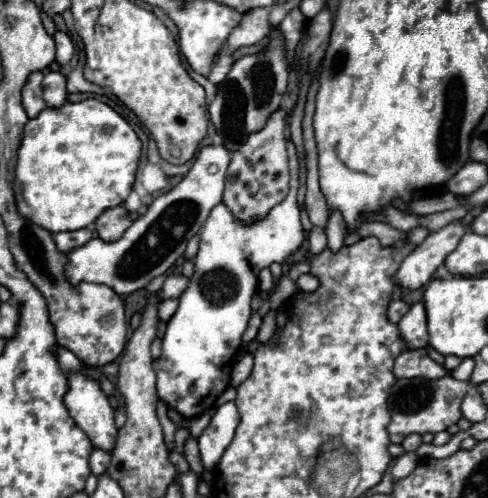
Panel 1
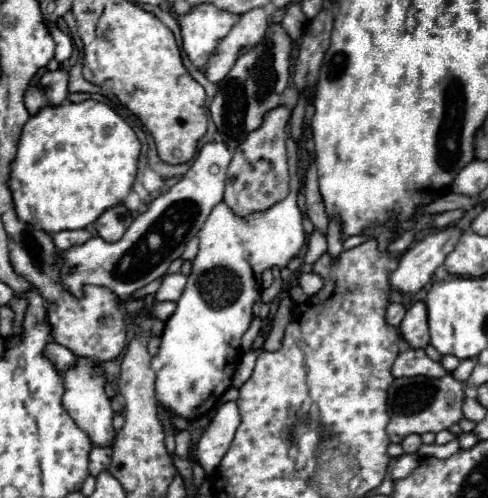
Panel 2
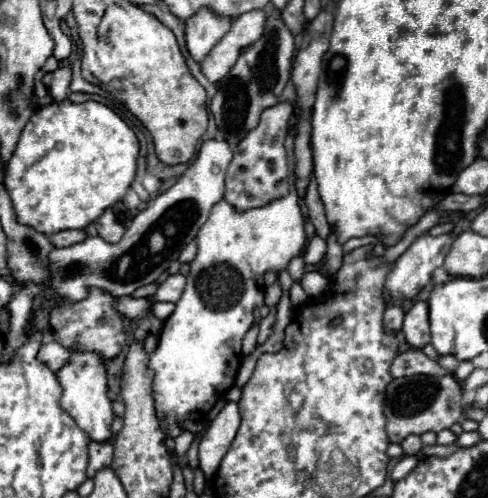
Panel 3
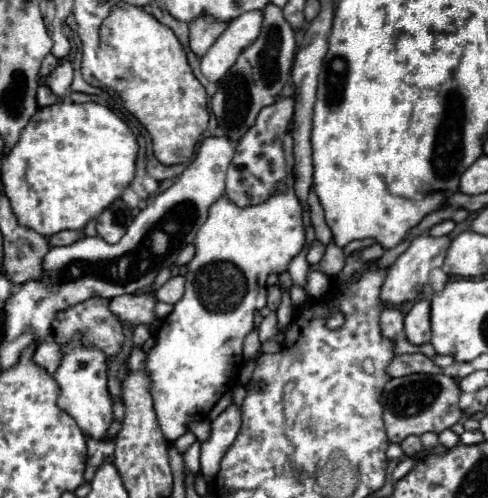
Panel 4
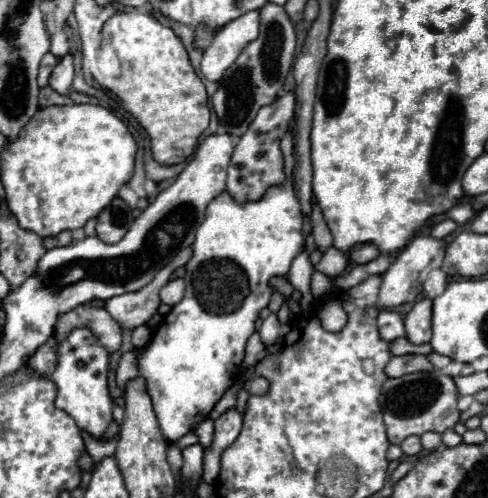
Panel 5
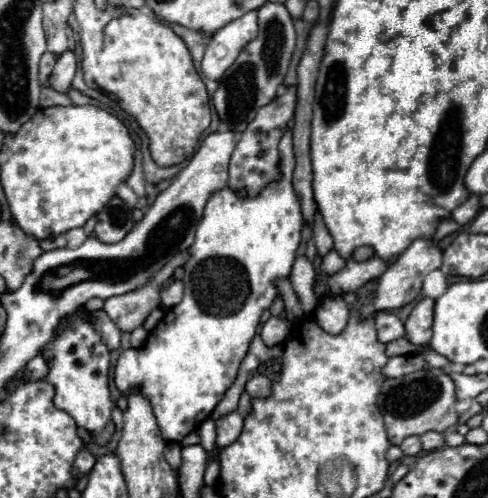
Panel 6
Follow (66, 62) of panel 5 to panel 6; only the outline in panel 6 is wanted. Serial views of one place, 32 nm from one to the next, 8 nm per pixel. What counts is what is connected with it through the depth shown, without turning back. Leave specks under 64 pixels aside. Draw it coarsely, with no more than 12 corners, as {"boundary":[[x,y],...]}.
{"boundary":[[72,52],[58,56],[50,74],[50,86],[68,92],[76,56]]}

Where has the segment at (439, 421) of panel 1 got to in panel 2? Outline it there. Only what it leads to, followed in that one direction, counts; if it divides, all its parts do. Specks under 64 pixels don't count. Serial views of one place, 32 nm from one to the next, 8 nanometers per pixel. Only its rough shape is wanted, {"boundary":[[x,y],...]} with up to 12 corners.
{"boundary":[[398,378],[388,390],[388,436],[448,430],[466,384]]}

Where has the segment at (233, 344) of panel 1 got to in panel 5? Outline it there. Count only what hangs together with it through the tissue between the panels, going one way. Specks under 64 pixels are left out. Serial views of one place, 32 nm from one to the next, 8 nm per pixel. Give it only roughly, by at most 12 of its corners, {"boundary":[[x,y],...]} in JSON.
{"boundary":[[290,184],[212,200],[184,298],[120,388],[146,378],[178,442],[234,384],[304,246]]}

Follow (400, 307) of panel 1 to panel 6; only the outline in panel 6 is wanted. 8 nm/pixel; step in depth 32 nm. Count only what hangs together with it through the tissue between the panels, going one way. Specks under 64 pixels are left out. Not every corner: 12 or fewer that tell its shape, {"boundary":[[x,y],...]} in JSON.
{"boundary":[[394,312],[376,314],[380,342],[404,336],[404,324]]}

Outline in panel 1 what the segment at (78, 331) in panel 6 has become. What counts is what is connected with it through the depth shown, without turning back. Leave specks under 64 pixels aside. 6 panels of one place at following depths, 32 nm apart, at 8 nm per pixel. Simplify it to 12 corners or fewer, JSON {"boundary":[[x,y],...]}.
{"boundary":[[84,372],[68,376],[64,404],[92,446],[112,452],[126,408],[110,406]]}

